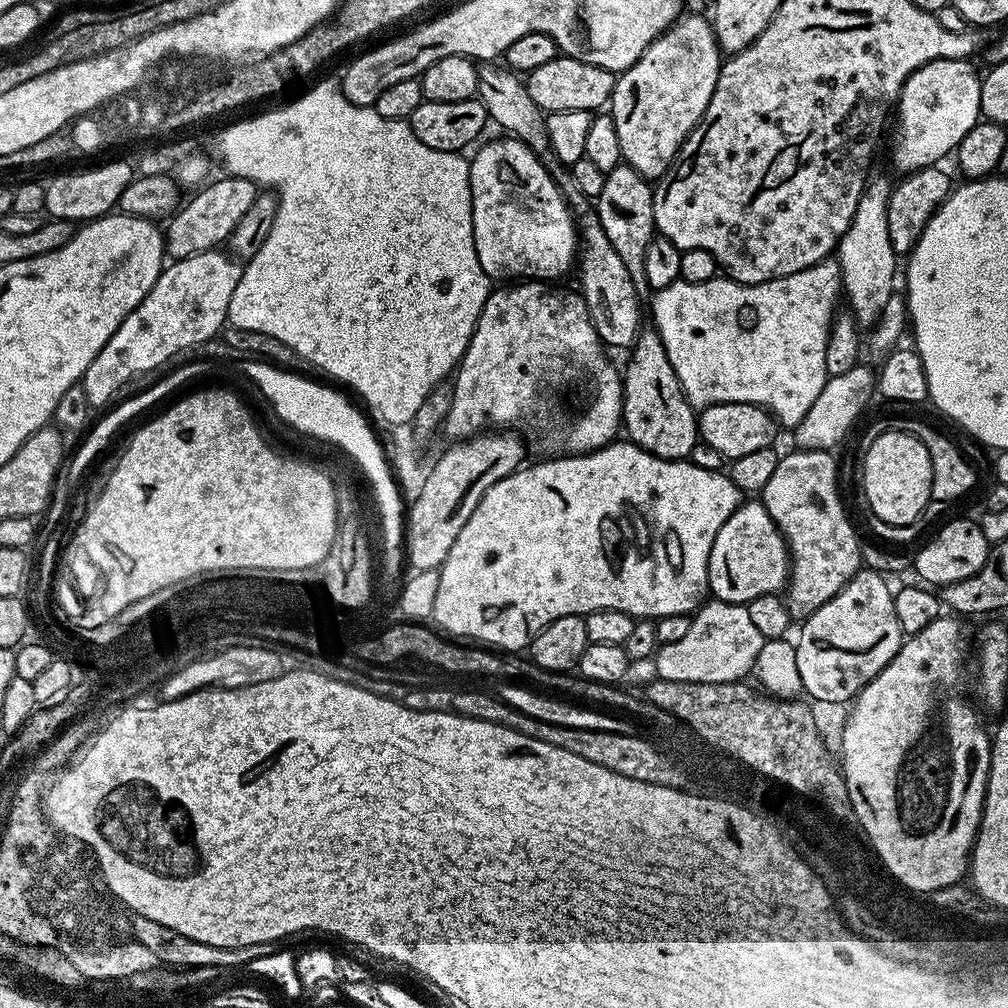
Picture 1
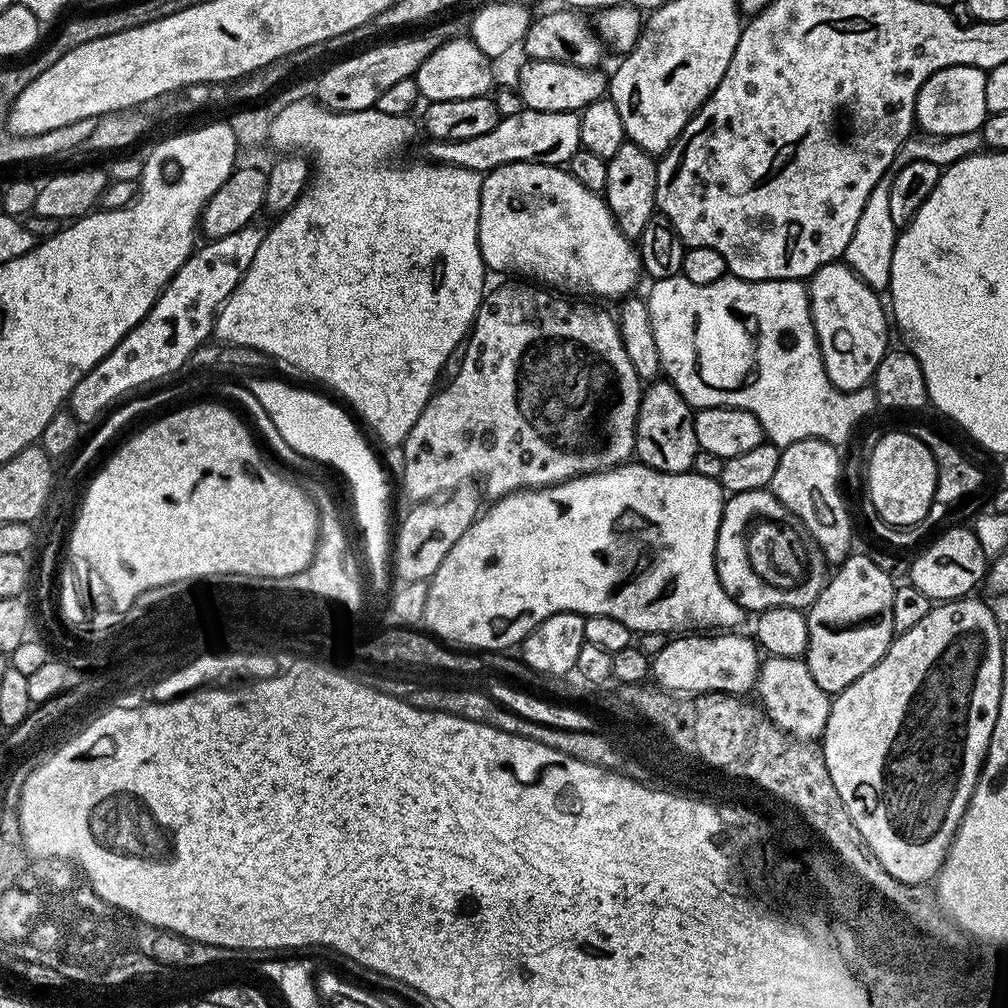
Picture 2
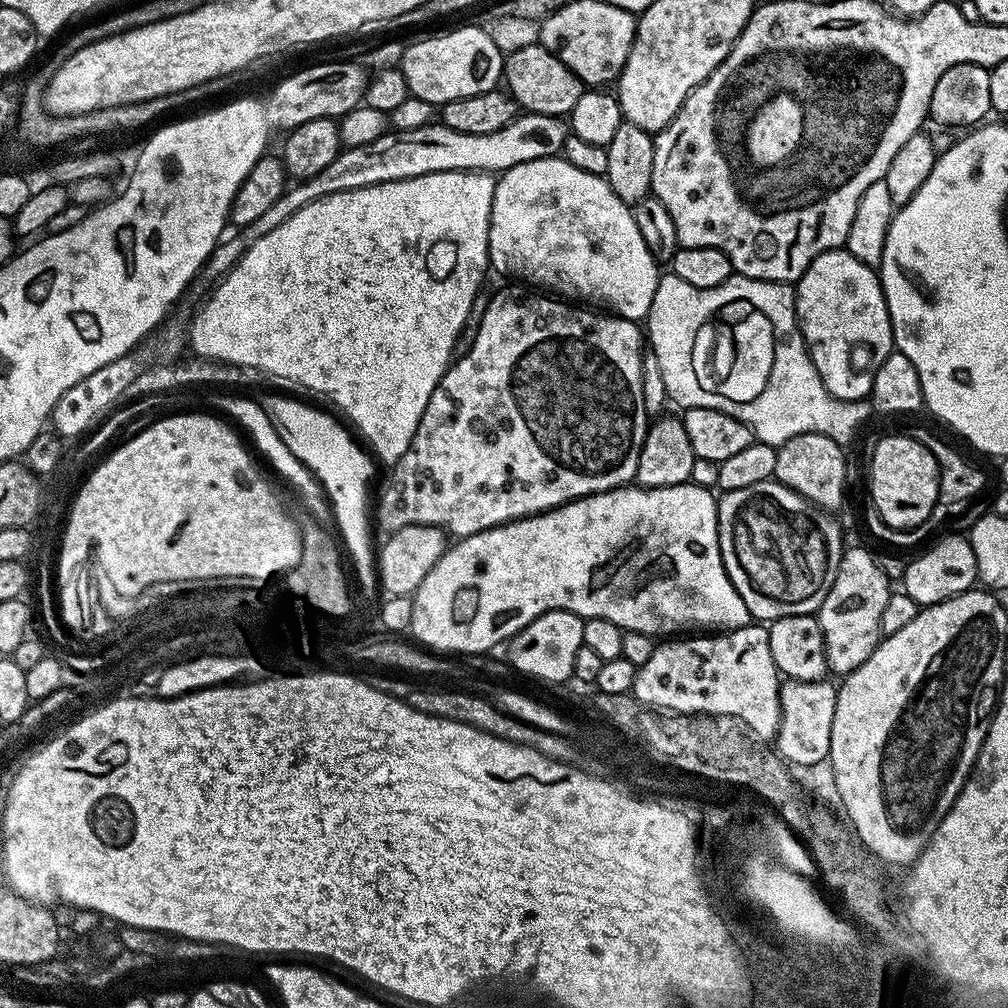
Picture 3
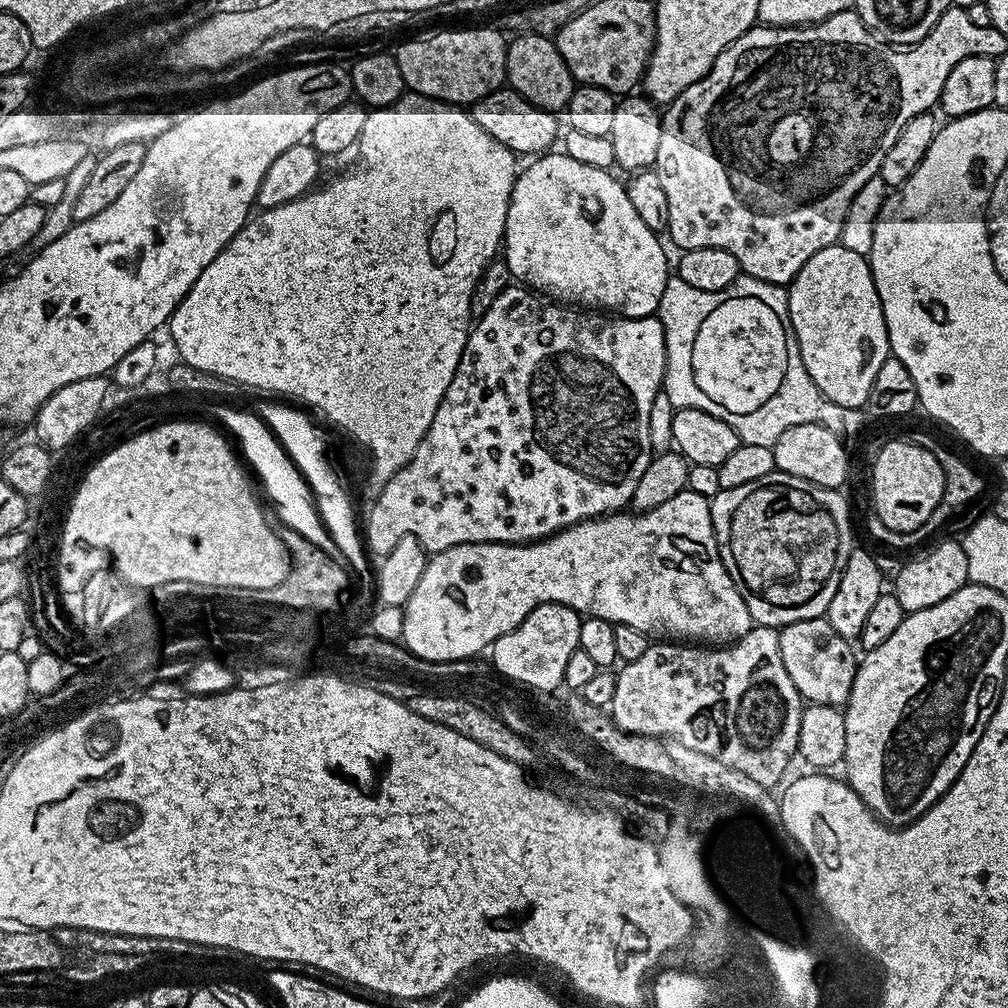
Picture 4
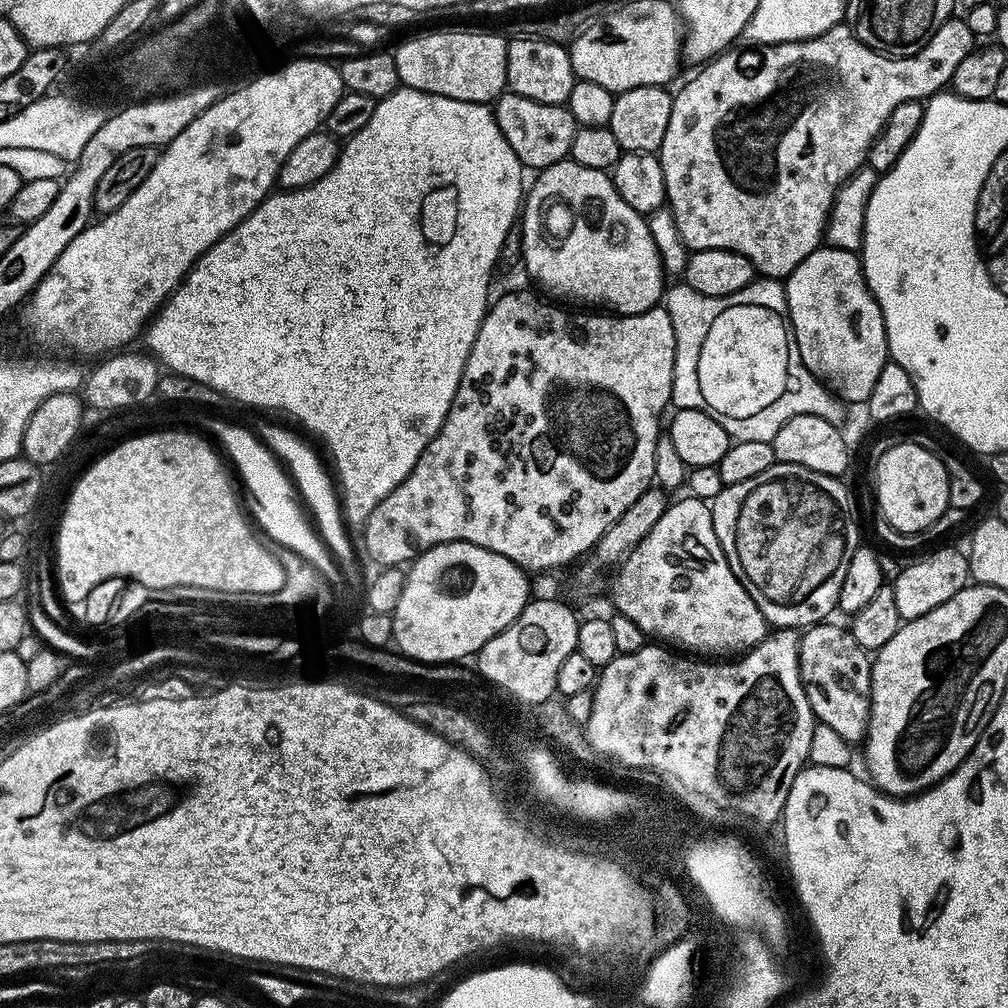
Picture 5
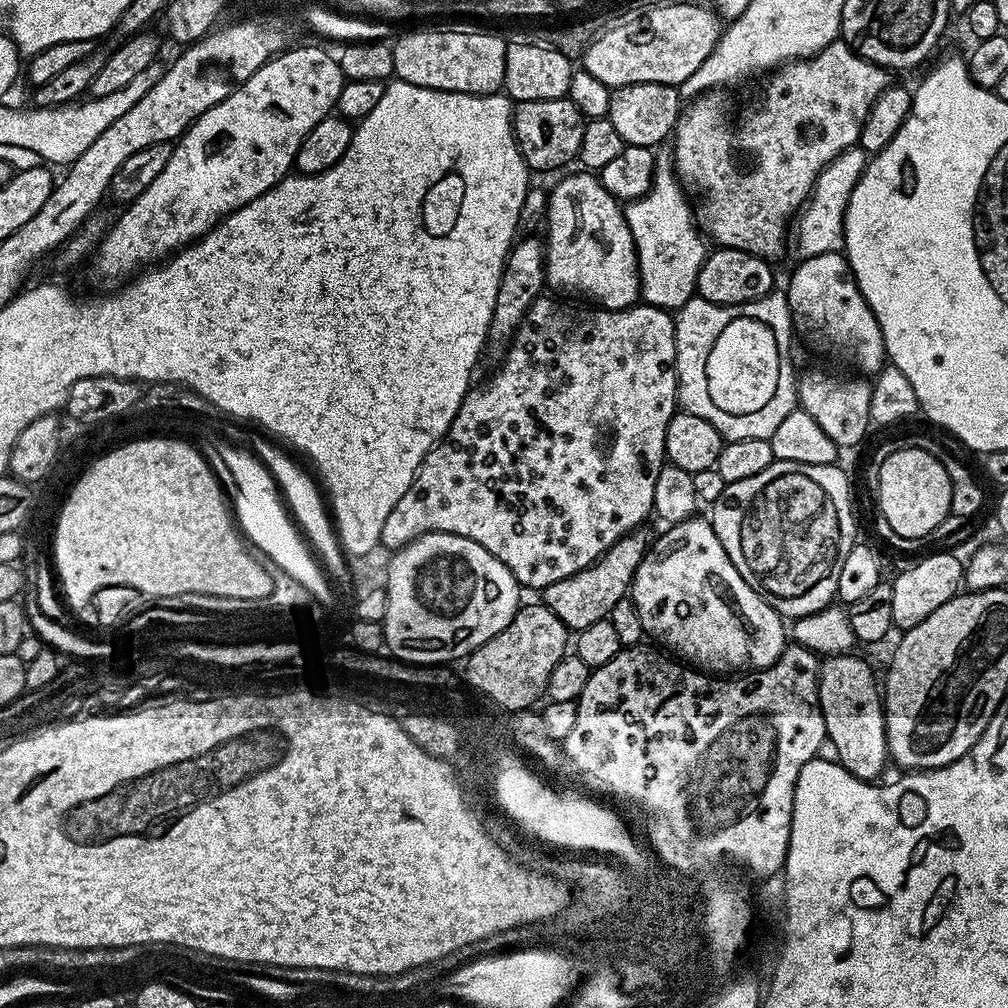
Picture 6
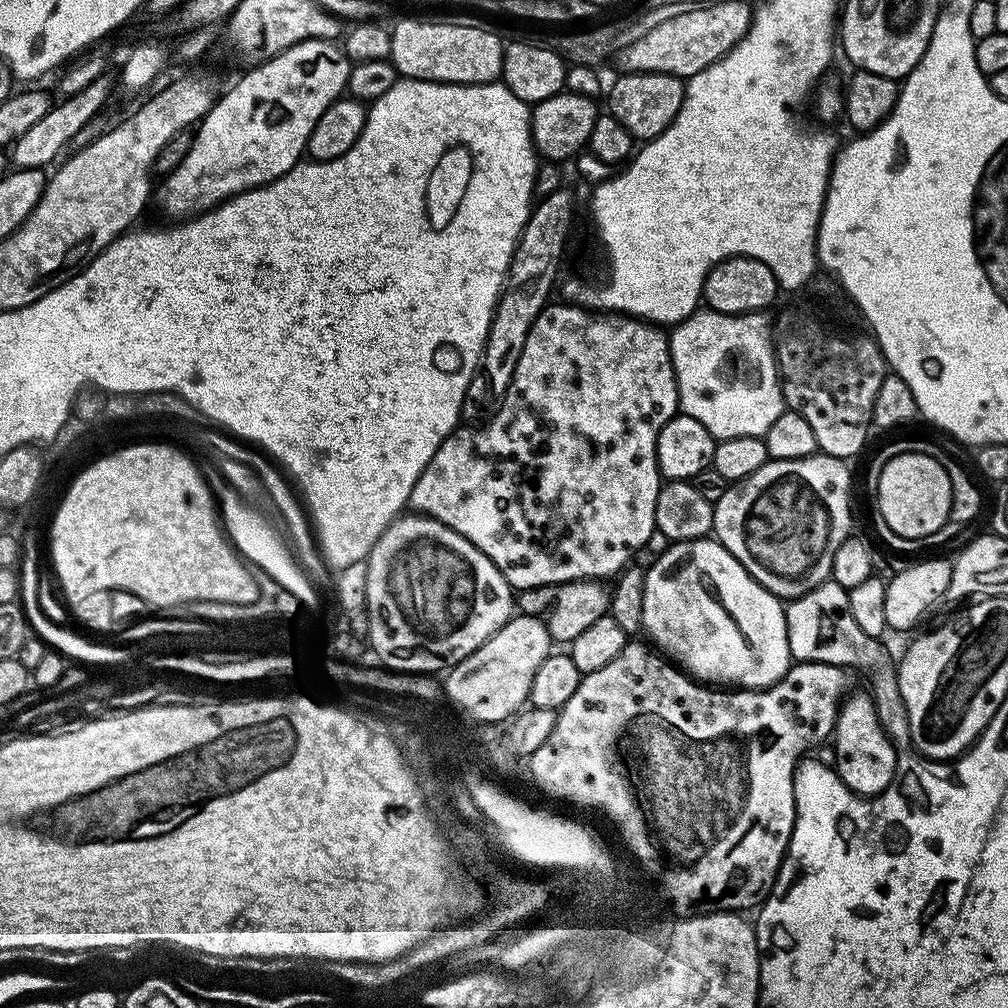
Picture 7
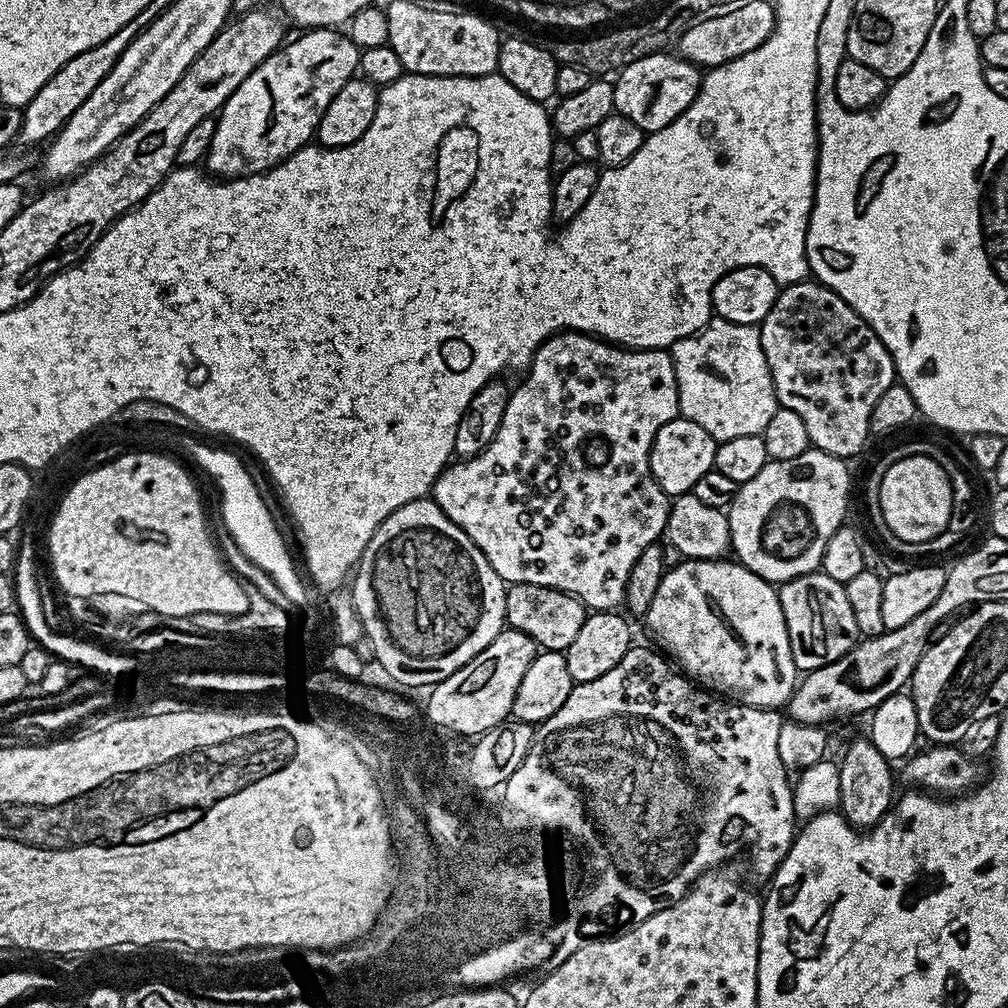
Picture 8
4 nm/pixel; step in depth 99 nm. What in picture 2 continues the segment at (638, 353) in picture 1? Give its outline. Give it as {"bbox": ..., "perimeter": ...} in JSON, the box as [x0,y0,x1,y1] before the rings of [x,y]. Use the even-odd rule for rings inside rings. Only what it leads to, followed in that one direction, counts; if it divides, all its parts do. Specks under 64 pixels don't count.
{"bbox":[635,378,698,472],"perimeter":[[[657,378],[640,394],[640,409],[636,423],[635,459],[659,472],[687,472],[698,451],[698,438],[692,421],[694,409],[678,394],[672,381]]]}

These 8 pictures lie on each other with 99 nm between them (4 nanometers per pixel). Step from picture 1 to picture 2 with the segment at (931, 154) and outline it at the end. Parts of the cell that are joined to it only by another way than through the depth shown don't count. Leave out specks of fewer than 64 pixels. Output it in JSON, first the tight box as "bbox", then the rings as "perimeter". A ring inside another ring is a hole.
{"bbox":[915,64,989,136],"perimeter":[[[951,64],[948,68],[938,70],[926,78],[922,90],[916,95],[915,127],[932,136],[964,136],[967,132],[975,133],[989,115],[986,106],[986,72],[983,68],[975,68],[973,64]]]}

